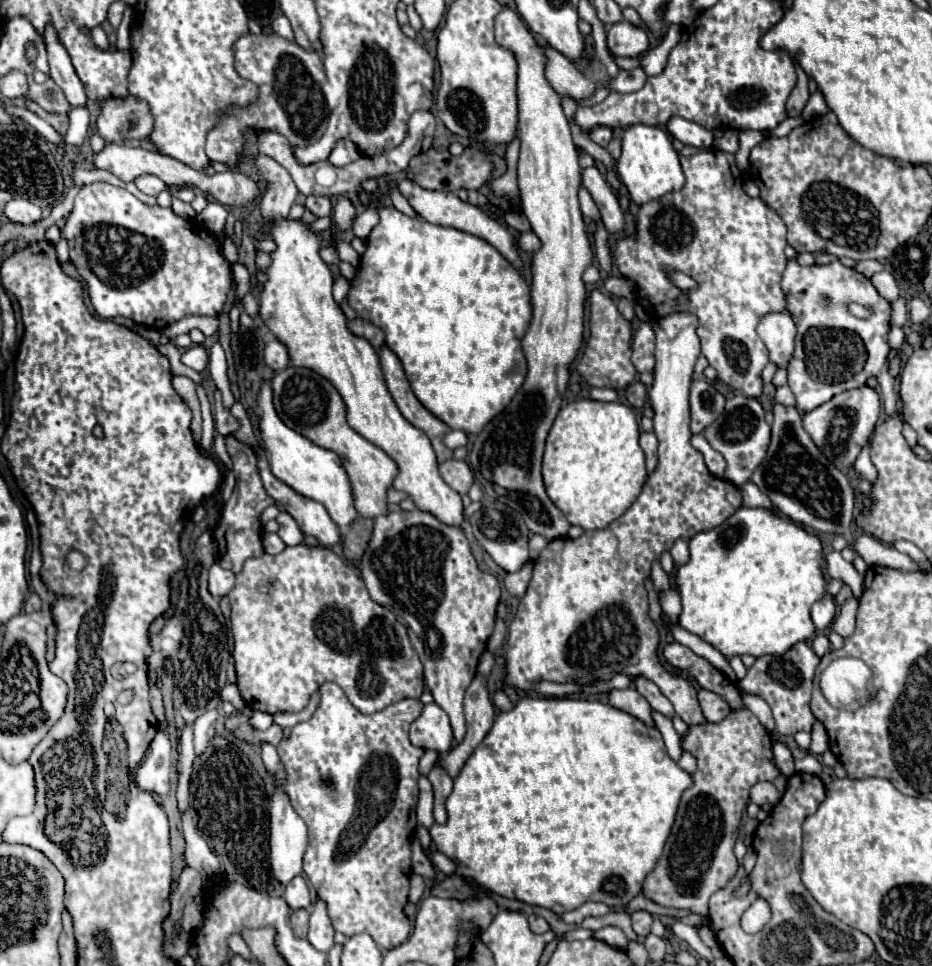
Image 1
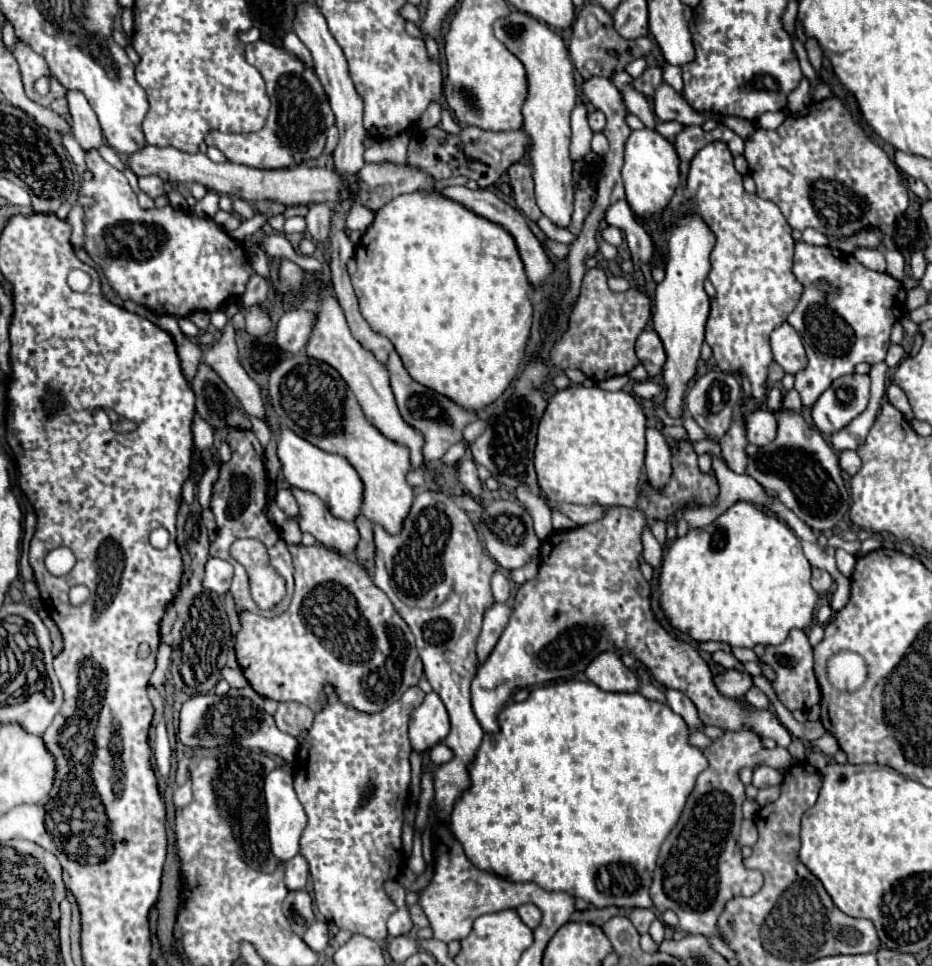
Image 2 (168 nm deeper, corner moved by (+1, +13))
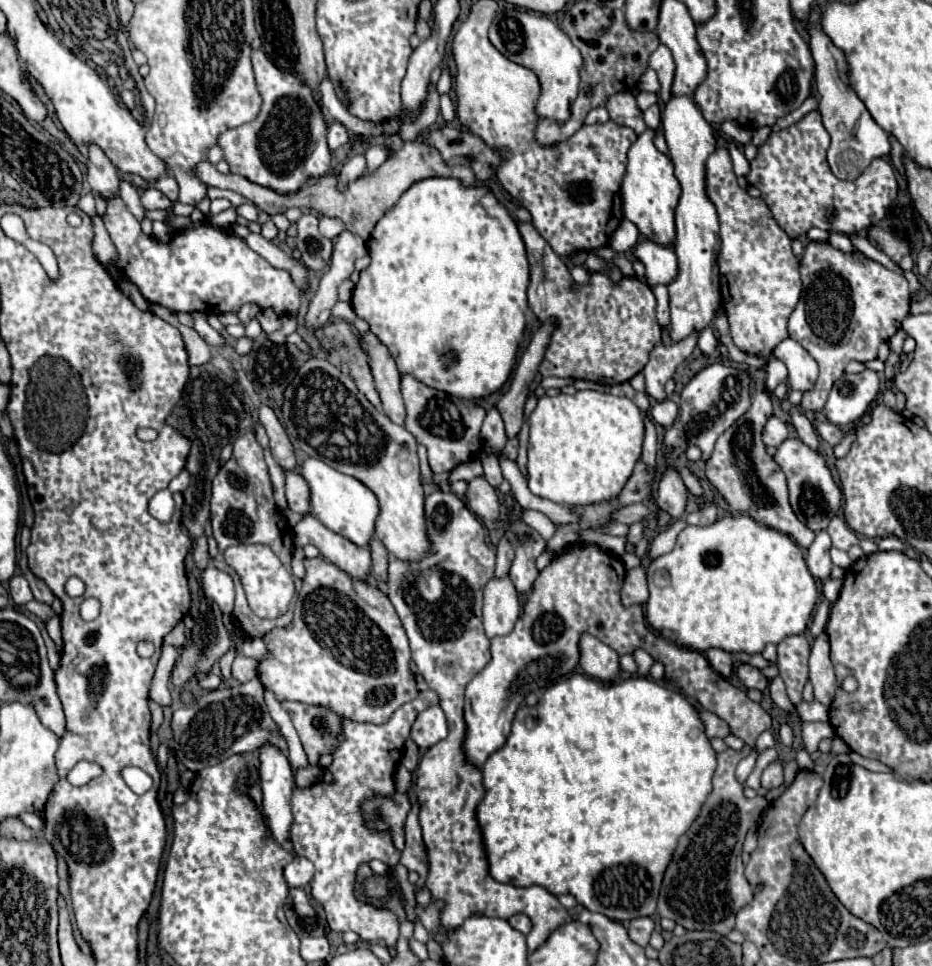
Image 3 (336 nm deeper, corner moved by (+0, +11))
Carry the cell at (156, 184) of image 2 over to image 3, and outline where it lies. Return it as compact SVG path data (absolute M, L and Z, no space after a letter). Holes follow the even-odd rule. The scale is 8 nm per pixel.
M147 189L141 193L141 203L147 211L155 211L155 209L171 209L171 201L159 191L159 189Z

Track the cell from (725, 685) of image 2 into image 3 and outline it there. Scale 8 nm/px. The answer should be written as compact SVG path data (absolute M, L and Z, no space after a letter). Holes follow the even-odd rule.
M741 663L737 669L735 669L735 675L737 675L737 679L747 687L747 689L759 689L759 691L763 691L767 685L769 685L769 679L757 669L757 667L753 667L753 665L749 665L749 663Z

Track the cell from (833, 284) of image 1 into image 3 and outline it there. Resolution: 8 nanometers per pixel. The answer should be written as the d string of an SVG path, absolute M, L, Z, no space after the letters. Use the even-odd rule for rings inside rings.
M811 241L805 247L803 259L801 259L801 281L803 281L803 293L801 301L795 307L795 311L789 317L789 337L793 341L799 341L803 349L819 363L819 379L815 383L813 391L803 393L801 409L805 411L823 411L827 395L833 387L833 383L843 375L843 369L849 361L857 359L861 363L871 361L877 357L877 347L893 337L893 333L901 327L901 321L909 315L909 283L901 273L895 273L881 263L865 257L859 251L843 253L835 247L831 247L827 241Z

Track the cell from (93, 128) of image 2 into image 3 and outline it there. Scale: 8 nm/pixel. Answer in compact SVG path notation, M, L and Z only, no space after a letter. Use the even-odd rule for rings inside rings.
M89 145L87 181L89 181L91 189L95 193L99 193L105 201L109 201L111 197L119 197L121 175L97 145Z

